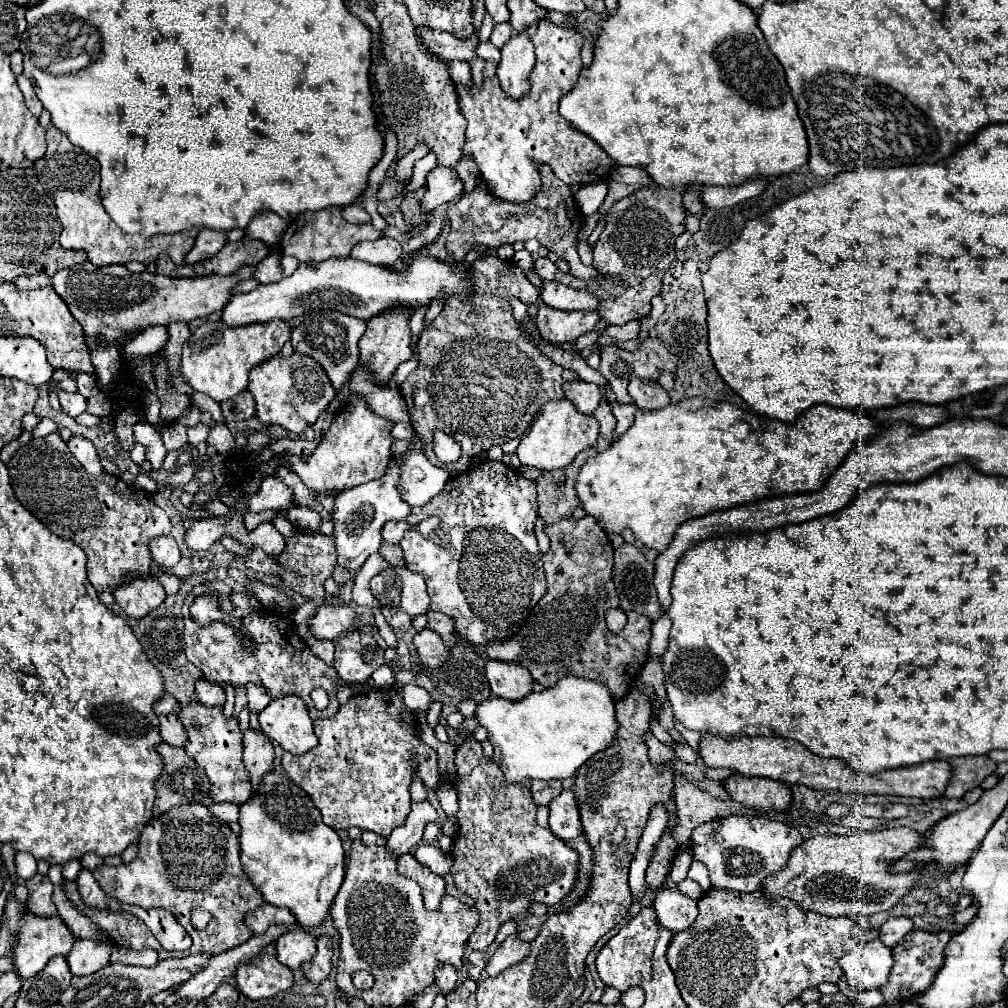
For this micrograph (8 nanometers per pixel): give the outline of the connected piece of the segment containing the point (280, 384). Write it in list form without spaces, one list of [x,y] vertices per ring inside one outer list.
[[[292,353],[290,357],[276,355],[256,365],[248,373],[248,391],[254,395],[256,417],[262,425],[280,425],[296,435],[302,435],[310,425],[314,425],[336,395],[324,369],[320,369],[312,357],[298,353]]]

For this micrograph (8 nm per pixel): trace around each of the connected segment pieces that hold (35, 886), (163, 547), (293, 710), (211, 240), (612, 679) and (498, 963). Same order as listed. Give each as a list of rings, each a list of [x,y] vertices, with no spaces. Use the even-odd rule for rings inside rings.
[[[36,873],[32,879],[26,881],[26,887],[28,887],[28,911],[38,915],[38,917],[50,917],[50,915],[56,915],[56,907],[52,903],[52,883],[48,881],[46,875],[40,875]]]
[[[172,535],[154,537],[148,543],[148,549],[150,549],[152,559],[162,567],[174,567],[180,561],[180,549],[178,549],[178,543],[174,541]]]
[[[288,695],[274,699],[260,711],[260,729],[274,739],[284,751],[302,755],[318,745],[314,723],[300,697]]]
[[[200,229],[192,251],[186,255],[186,263],[192,265],[198,261],[204,261],[204,259],[216,255],[224,245],[226,245],[226,233],[218,233],[212,229]]]
[[[584,517],[580,521],[574,519],[564,519],[560,525],[550,525],[544,529],[546,535],[550,537],[550,551],[542,557],[544,561],[544,571],[546,571],[546,583],[548,591],[546,595],[538,601],[536,609],[532,611],[528,623],[516,633],[516,637],[508,641],[498,641],[494,645],[486,647],[476,647],[480,649],[480,655],[488,659],[500,659],[500,661],[512,661],[516,665],[522,665],[530,671],[532,679],[544,687],[552,687],[558,679],[566,675],[576,675],[584,679],[594,679],[598,683],[604,683],[610,689],[610,695],[614,701],[622,699],[636,683],[640,669],[648,661],[648,641],[650,641],[650,627],[652,621],[648,617],[628,611],[628,623],[626,627],[618,633],[612,635],[604,623],[604,613],[608,609],[618,609],[620,601],[614,591],[614,581],[612,581],[612,543],[608,535],[596,525],[594,517]],[[598,589],[606,589],[608,599],[600,599]]]
[[[510,935],[510,937],[496,949],[496,953],[488,959],[484,971],[486,971],[490,977],[496,977],[500,971],[510,967],[510,965],[520,963],[520,961],[528,955],[528,949],[530,949],[528,943],[522,943],[516,935]]]

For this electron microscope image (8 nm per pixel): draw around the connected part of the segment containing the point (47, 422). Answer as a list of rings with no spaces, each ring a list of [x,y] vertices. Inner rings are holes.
[[[42,418],[33,429],[32,435],[36,438],[45,437],[57,430],[57,425],[49,418]]]

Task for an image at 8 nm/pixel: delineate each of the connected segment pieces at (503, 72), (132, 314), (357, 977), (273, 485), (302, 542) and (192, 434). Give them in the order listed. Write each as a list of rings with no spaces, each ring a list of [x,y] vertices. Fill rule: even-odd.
[[[514,33],[508,43],[500,49],[502,59],[498,63],[498,79],[502,89],[512,97],[520,97],[528,91],[528,73],[534,65],[534,47],[530,35]]]
[[[90,261],[76,265],[76,269],[62,269],[52,277],[54,291],[64,299],[74,319],[84,327],[86,343],[92,347],[100,335],[104,341],[114,343],[134,329],[148,325],[170,325],[174,321],[194,321],[220,311],[230,301],[230,289],[238,281],[252,277],[252,269],[240,269],[236,277],[196,277],[174,279],[156,273],[130,273],[124,265],[96,267]]]
[[[356,971],[352,975],[352,981],[354,981],[354,985],[358,989],[370,989],[374,985],[374,977],[370,973],[366,973],[366,971]]]
[[[266,477],[260,485],[260,493],[246,495],[252,513],[260,513],[264,509],[290,509],[294,507],[294,495],[288,485],[284,485],[276,477]]]
[[[296,531],[286,539],[286,549],[280,555],[272,555],[272,559],[282,567],[280,579],[284,583],[286,589],[292,589],[296,593],[300,593],[302,597],[310,599],[322,599],[324,601],[324,579],[328,579],[328,575],[334,573],[334,565],[336,565],[336,549],[332,545],[332,537],[330,535],[322,535],[322,533],[304,533],[304,531]]]
[[[196,425],[196,427],[190,427],[188,429],[188,439],[190,439],[190,443],[192,445],[198,445],[200,441],[206,441],[206,437],[208,437],[208,433],[210,433],[210,427],[206,427],[206,425]]]

